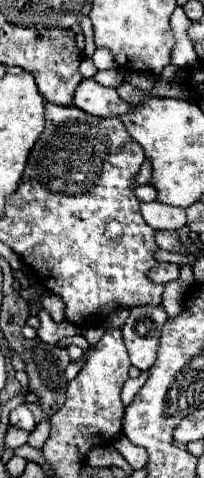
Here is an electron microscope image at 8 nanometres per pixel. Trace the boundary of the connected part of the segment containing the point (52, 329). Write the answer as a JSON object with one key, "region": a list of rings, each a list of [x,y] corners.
{"region":[[[40,310],[38,312],[38,318],[42,322],[42,326],[38,328],[38,338],[42,342],[48,342],[48,344],[58,344],[60,340],[68,338],[68,336],[76,336],[80,334],[80,328],[70,324],[70,322],[54,322],[52,316],[46,312],[46,310]]]}

